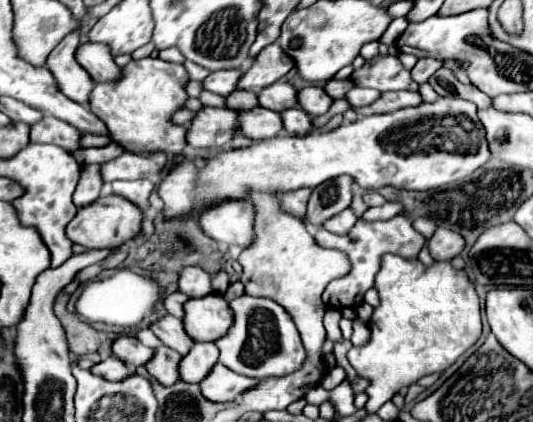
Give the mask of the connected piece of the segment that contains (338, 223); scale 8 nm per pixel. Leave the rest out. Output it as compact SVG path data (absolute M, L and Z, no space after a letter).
M348 207L348 209L344 209L342 213L338 213L338 215L334 215L332 219L328 219L328 221L324 223L324 229L332 231L332 233L336 233L336 235L346 235L346 233L352 229L354 223L356 223L356 215L354 215L354 211Z

